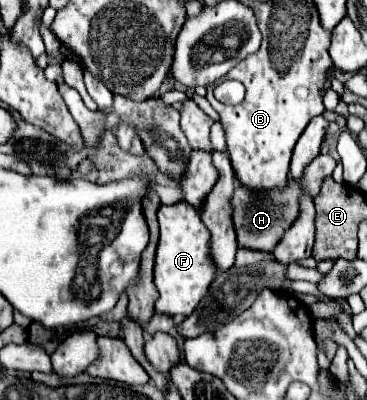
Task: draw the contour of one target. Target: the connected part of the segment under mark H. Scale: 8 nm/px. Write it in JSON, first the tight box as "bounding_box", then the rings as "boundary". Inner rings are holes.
{"bounding_box":[231,179,299,251],"boundary":[[[289,179],[289,187],[285,191],[259,193],[257,197],[253,191],[235,183],[235,195],[231,203],[233,203],[233,223],[239,245],[247,249],[273,251],[275,245],[281,241],[285,229],[289,229],[299,215],[299,183]]]}

